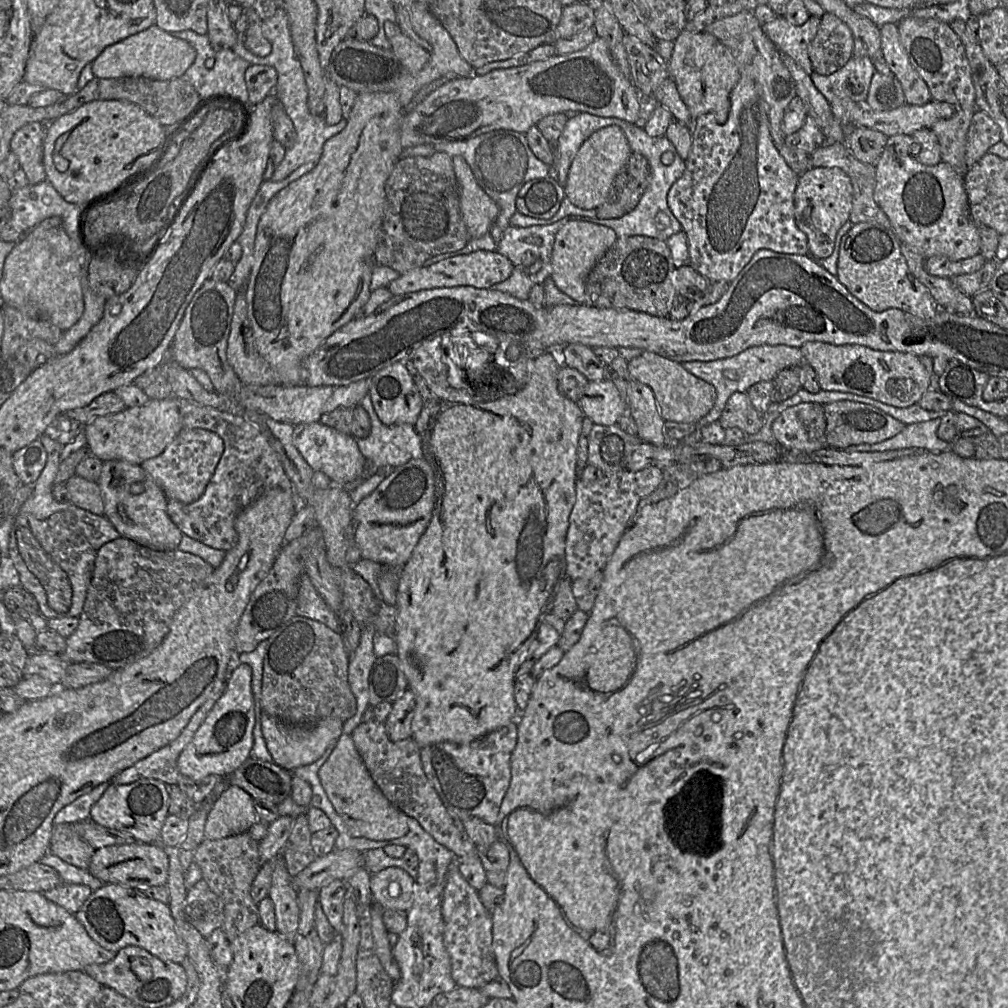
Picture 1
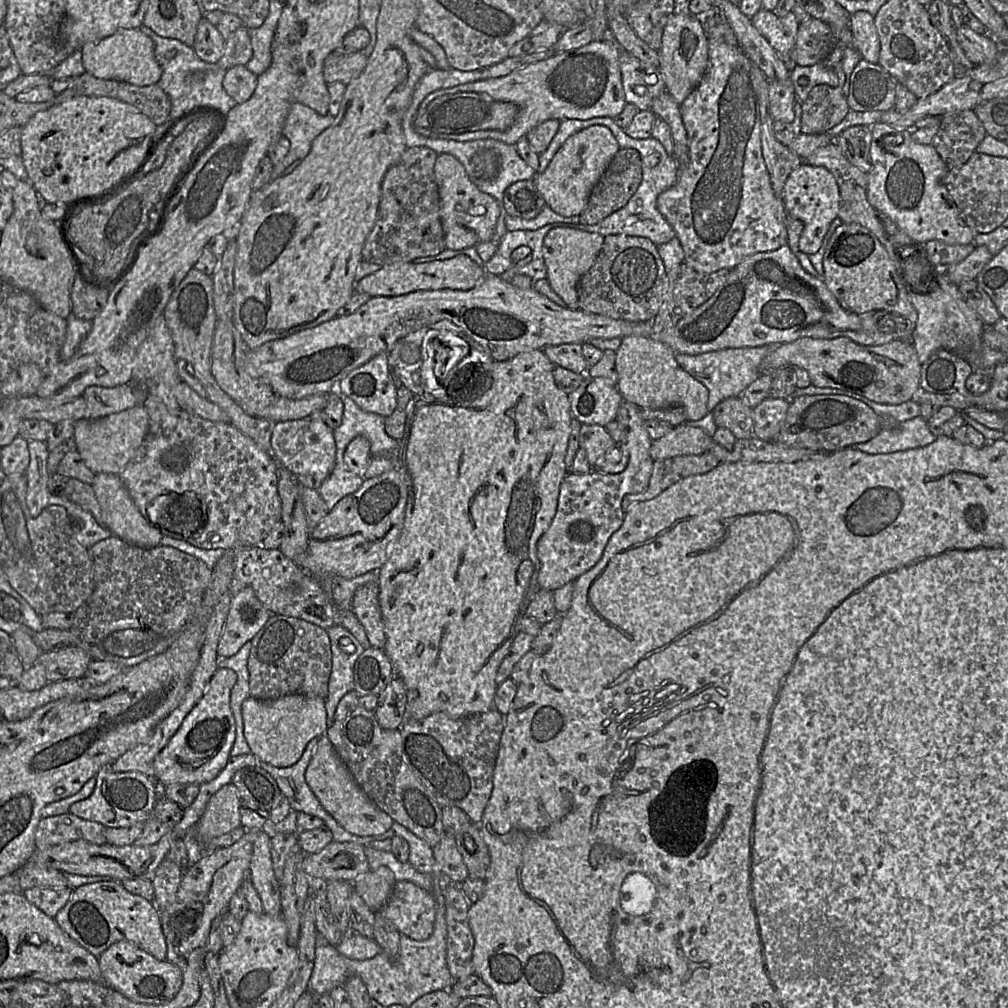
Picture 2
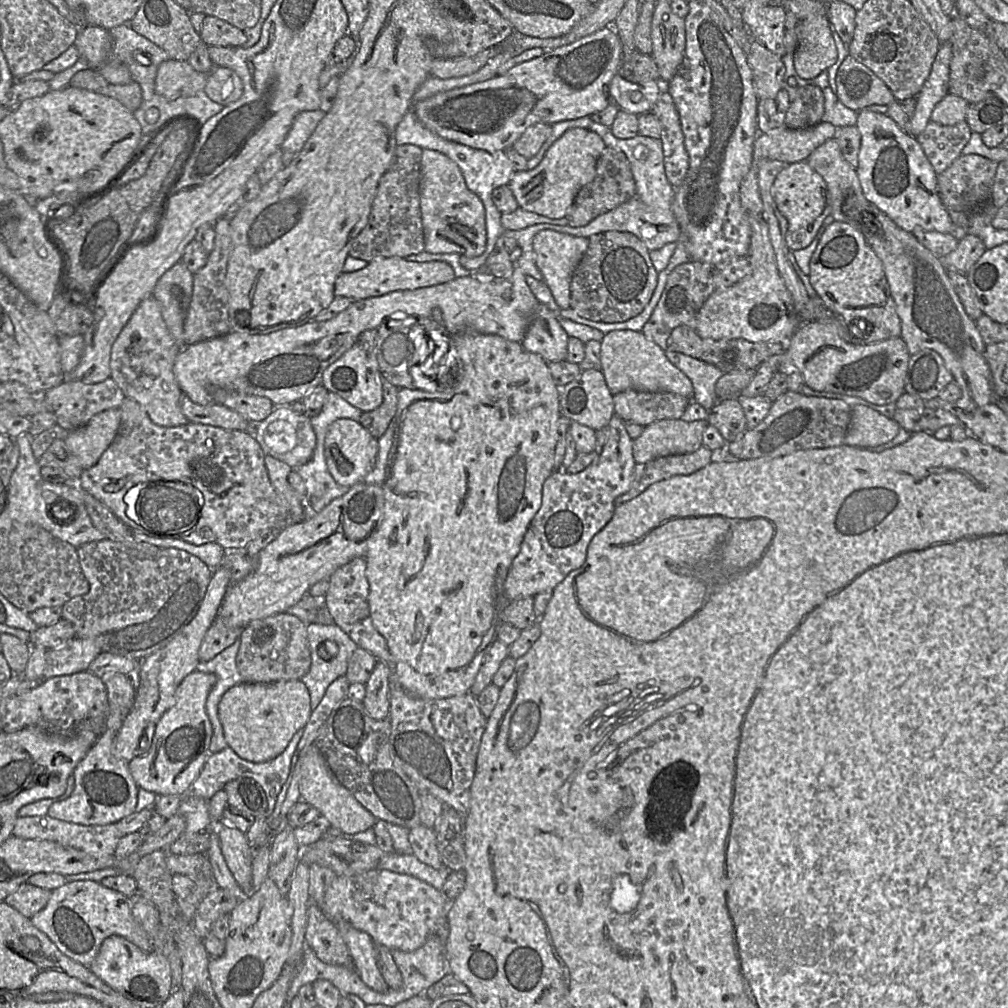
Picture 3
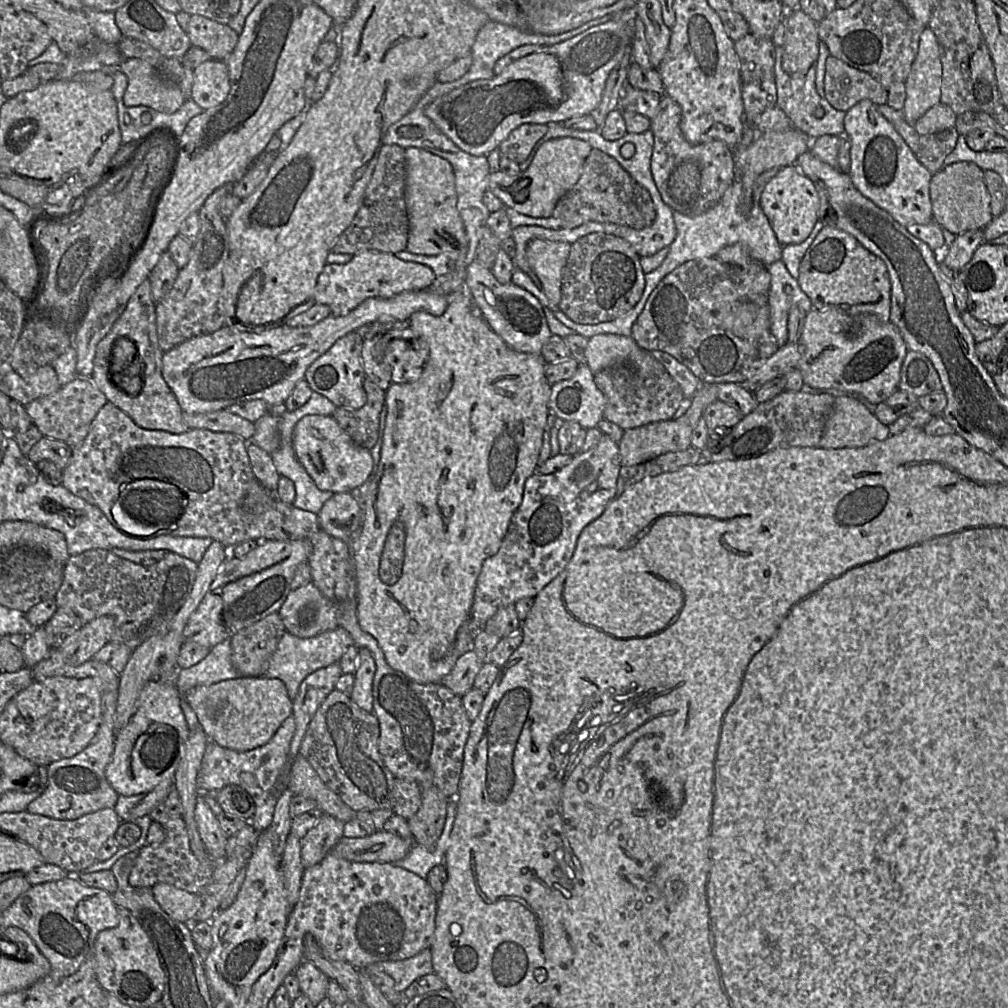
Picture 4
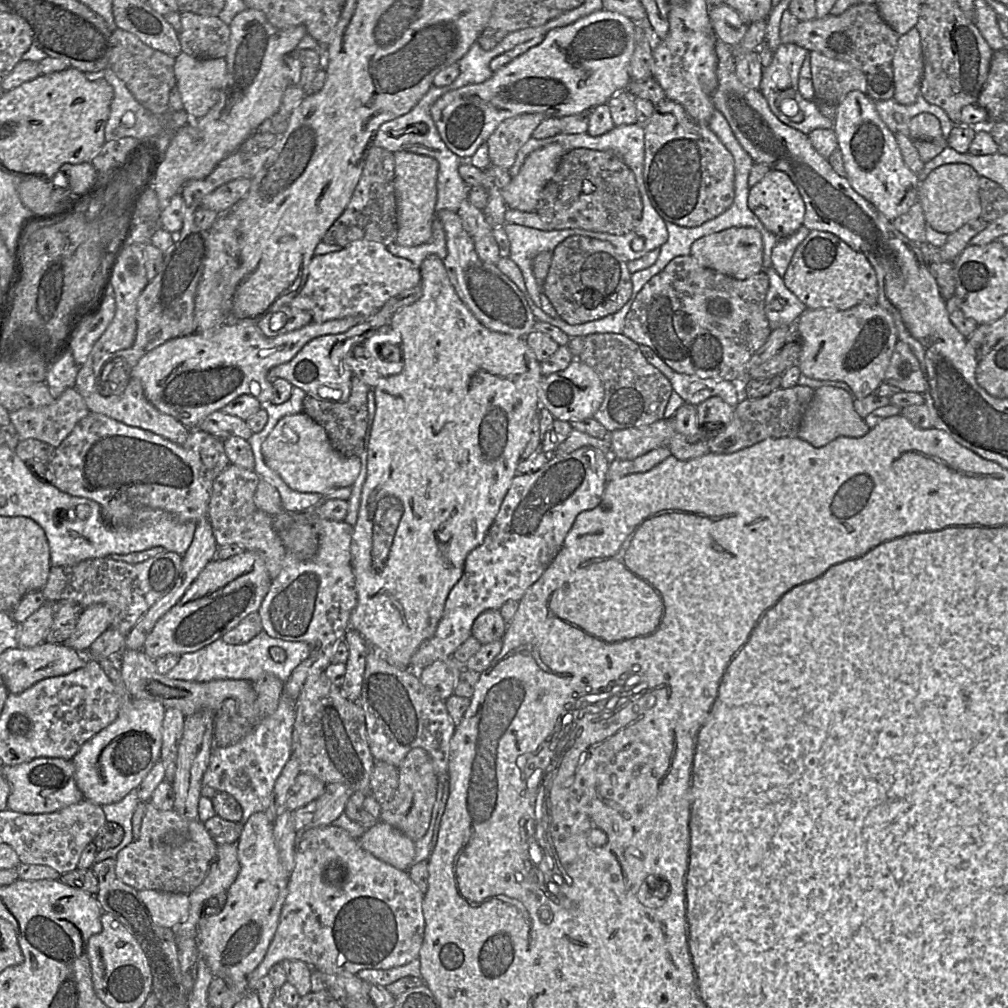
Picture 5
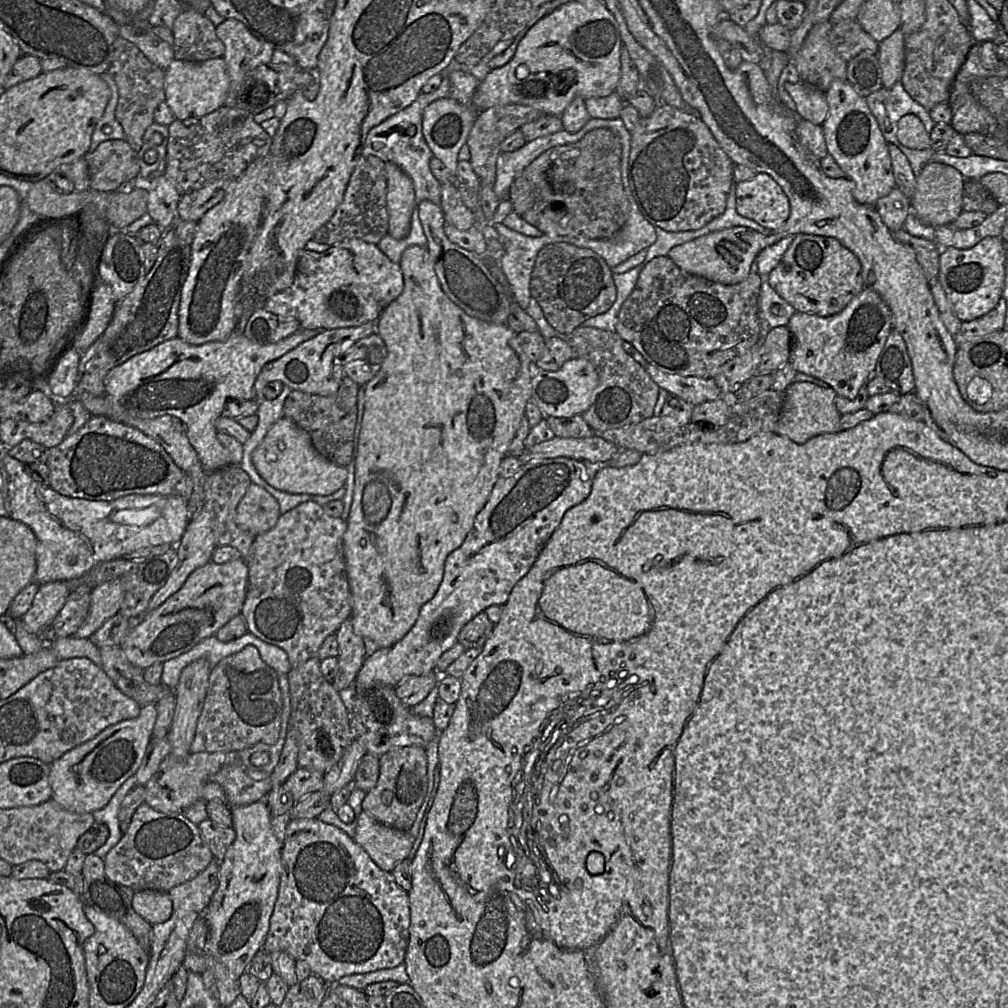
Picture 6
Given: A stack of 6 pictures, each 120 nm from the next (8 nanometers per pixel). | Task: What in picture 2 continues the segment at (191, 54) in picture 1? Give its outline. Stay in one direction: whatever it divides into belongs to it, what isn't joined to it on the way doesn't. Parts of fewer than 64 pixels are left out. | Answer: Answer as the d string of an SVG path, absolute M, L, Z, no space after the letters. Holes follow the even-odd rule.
M138 28L118 30L99 41L84 44L80 51L85 71L100 79L147 86L157 84L162 75L161 66L155 57L153 40Z

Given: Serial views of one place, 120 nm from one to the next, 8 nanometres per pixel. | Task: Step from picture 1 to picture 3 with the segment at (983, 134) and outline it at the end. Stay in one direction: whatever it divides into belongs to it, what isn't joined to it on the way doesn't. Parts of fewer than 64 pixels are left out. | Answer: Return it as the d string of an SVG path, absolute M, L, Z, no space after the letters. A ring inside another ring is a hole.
M965 120L955 125L942 125L930 121L916 139L939 175L962 155L962 150L972 133Z

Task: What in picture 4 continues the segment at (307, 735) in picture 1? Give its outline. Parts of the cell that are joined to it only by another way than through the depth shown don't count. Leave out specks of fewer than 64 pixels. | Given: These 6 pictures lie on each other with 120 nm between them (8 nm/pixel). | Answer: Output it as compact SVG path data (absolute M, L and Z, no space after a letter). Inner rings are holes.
M240 677L190 689L184 700L195 712L210 742L245 752L268 743L280 725L293 715L293 699L278 678Z

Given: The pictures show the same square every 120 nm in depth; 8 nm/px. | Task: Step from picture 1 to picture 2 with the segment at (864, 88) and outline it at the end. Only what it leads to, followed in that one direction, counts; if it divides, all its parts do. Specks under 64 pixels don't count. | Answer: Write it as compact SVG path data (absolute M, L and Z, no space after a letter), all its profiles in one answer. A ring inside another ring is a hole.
M820 63L813 66L795 65L790 78L797 103L805 101L816 85L828 85L832 88L839 86L839 78L834 69Z

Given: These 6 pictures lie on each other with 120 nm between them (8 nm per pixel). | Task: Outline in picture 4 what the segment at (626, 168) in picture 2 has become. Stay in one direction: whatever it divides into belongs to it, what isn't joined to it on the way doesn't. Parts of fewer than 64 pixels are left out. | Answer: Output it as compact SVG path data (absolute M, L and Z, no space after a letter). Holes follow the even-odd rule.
M592 148L578 181L558 200L552 217L559 220L564 229L575 228L587 222L612 223L642 229L654 222L656 211L649 192L617 160Z

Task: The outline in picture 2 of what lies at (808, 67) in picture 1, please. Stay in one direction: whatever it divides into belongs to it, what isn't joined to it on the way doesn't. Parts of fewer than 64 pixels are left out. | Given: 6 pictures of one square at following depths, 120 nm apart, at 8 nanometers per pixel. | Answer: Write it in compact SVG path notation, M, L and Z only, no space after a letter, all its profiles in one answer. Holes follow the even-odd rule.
M763 8L750 19L791 71L797 65L793 53L800 24L794 14L790 12L780 17L774 11Z

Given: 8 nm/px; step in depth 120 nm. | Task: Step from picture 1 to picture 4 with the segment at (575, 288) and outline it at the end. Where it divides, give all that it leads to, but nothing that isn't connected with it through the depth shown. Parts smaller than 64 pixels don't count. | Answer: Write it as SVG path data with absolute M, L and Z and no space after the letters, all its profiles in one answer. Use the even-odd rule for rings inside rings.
M533 239L526 246L526 257L541 281L542 291L556 306L561 301L562 272L571 244Z

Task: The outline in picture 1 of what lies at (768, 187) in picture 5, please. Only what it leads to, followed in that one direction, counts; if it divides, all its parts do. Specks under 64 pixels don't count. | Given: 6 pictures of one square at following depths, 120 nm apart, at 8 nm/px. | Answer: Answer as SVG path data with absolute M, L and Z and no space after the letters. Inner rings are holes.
M810 167L798 179L794 194L795 219L808 240L809 254L824 259L832 255L839 229L849 221L853 188L849 176L837 167Z

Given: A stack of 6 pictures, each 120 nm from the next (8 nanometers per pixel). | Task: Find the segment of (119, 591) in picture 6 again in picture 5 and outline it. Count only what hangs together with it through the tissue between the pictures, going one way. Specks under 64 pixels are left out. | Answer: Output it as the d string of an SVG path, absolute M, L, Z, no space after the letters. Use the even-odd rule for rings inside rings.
M104 604L82 609L76 628L65 645L76 652L88 652L92 643L111 626L111 611Z

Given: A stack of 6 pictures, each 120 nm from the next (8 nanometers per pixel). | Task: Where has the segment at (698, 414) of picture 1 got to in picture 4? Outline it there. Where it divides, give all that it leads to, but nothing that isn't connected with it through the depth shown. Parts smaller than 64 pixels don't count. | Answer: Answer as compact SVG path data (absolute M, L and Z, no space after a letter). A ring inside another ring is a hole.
M594 335L588 339L585 359L594 374L615 366L627 367L643 378L667 372L663 364L642 349L631 336Z

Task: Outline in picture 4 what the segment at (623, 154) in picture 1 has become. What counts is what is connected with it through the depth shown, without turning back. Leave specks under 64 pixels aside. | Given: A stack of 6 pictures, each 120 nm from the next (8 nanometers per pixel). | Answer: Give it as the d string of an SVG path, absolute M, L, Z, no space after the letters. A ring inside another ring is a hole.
M560 137L548 140L538 148L526 170L515 175L492 171L488 189L501 199L505 207L534 218L548 218L552 216L558 200L578 181L591 150L589 143L576 138Z

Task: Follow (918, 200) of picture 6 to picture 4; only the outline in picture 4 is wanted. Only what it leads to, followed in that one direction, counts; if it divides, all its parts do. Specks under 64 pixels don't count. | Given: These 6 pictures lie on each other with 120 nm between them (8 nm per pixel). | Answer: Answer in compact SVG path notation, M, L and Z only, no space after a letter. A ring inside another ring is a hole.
M956 162L932 175L930 198L933 221L955 235L984 229L992 220L990 194L984 182L984 171L973 162Z

